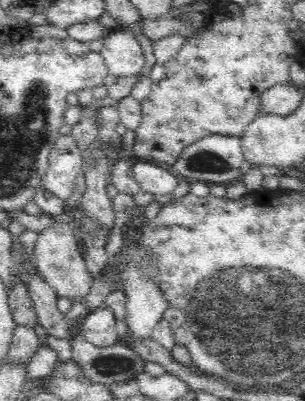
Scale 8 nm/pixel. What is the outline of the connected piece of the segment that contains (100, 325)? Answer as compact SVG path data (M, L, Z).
M99 307L80 324L84 338L96 346L110 346L121 341L116 331L115 314L108 307Z

